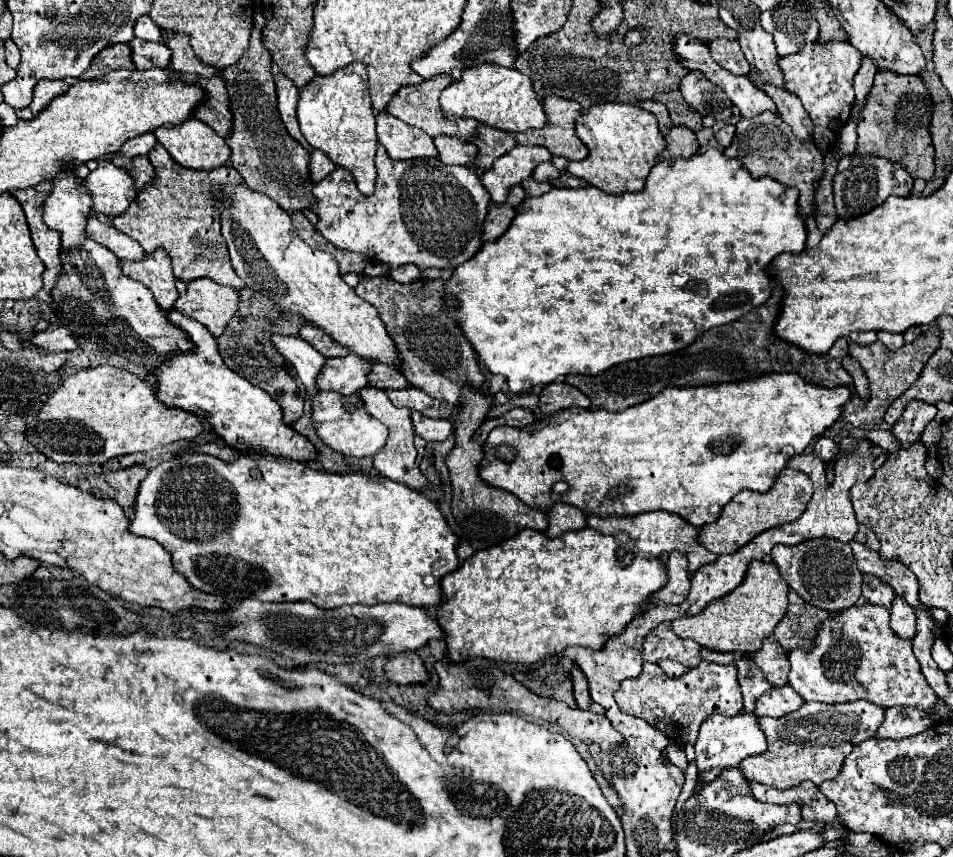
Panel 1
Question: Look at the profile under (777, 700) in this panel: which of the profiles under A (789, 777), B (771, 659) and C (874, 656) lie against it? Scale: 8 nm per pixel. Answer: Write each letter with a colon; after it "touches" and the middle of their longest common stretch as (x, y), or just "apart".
A: touches (782, 715)
B: touches (778, 688)
C: touches (796, 692)

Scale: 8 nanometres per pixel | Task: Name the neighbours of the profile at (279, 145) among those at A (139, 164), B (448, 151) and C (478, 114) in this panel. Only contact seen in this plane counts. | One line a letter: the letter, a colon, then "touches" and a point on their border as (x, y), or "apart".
A: apart
B: apart
C: apart

